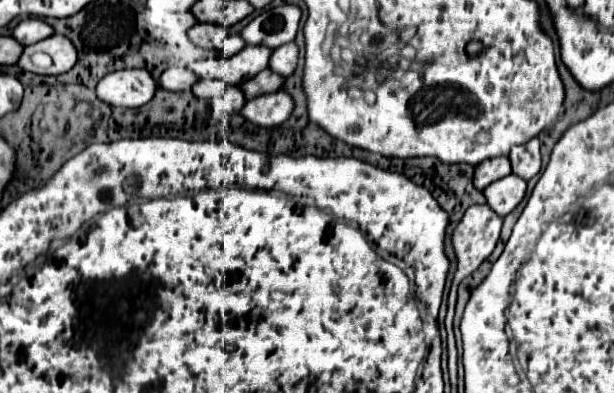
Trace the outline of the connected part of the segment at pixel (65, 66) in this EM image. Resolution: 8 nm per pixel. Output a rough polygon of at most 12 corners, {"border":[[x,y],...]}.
{"border":[[54,33],[24,47],[18,67],[38,75],[70,71],[70,39]]}

